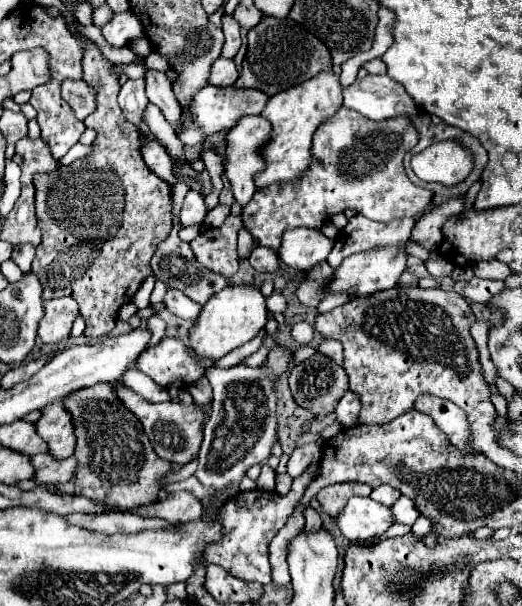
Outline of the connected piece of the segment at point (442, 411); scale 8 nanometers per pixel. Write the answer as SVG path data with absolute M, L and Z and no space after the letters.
M423 395L415 399L415 409L427 413L461 453L475 453L475 449L467 443L469 425L465 413L455 403L441 401L439 397L432 395Z

